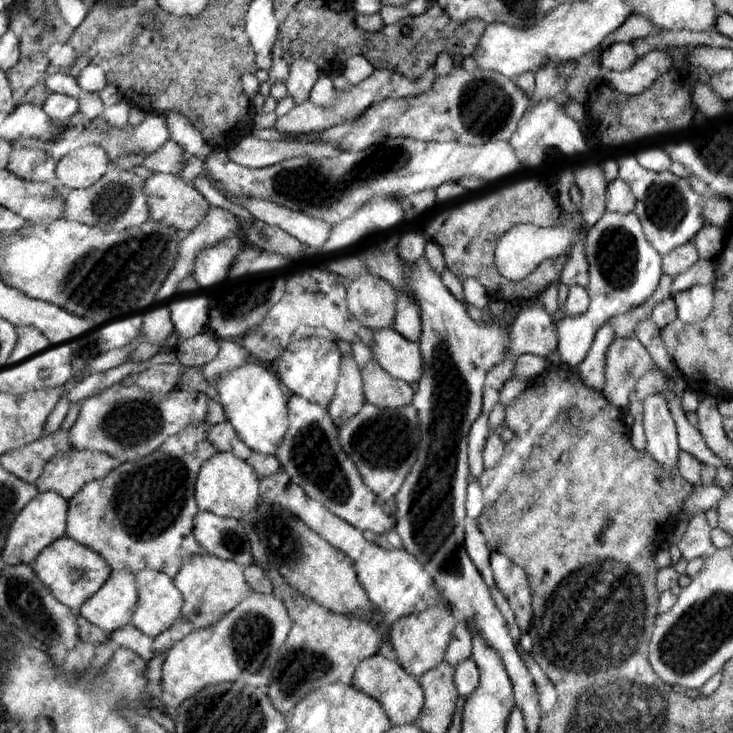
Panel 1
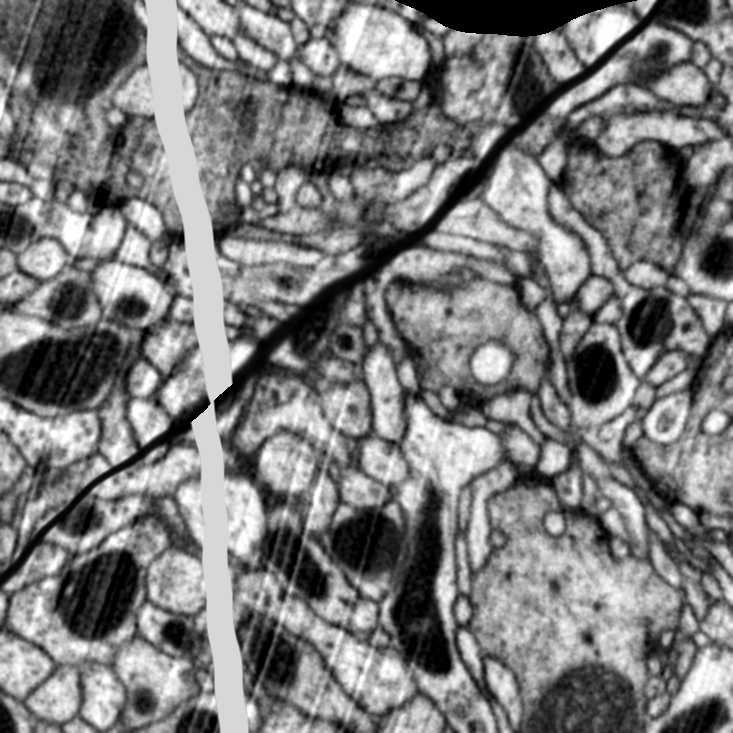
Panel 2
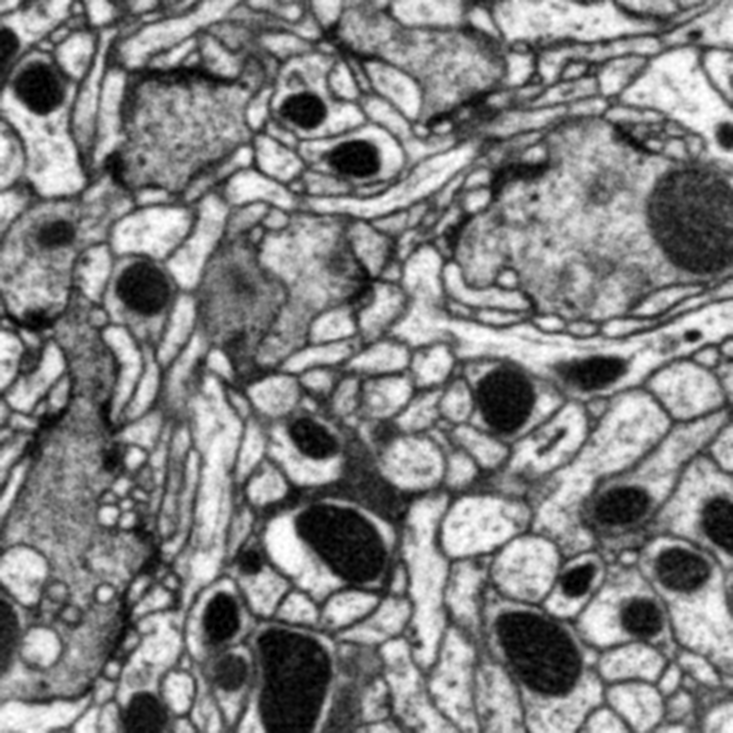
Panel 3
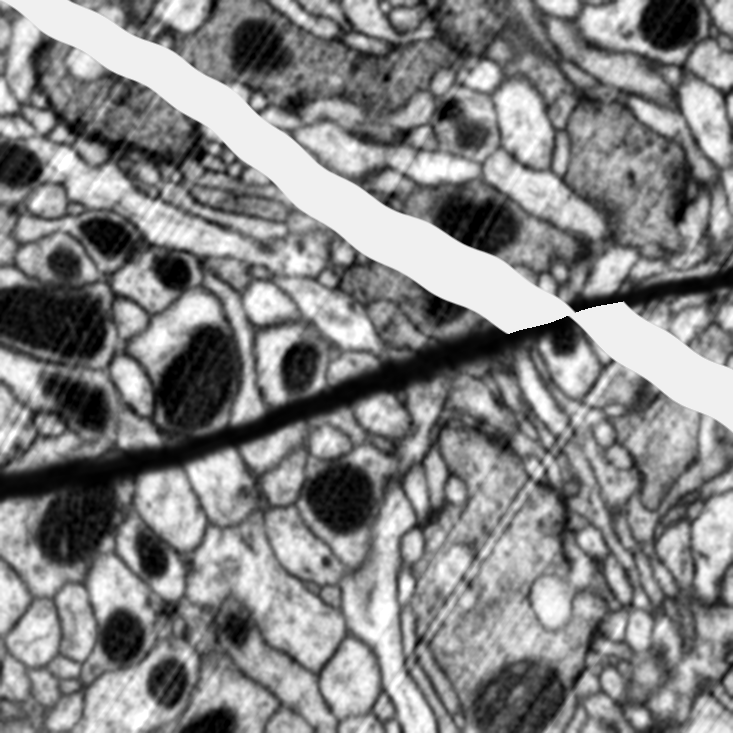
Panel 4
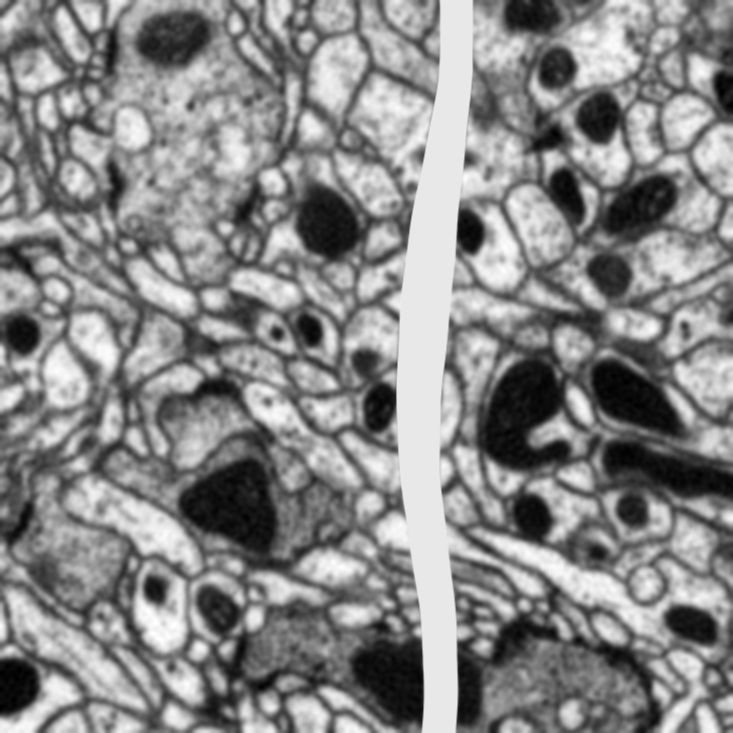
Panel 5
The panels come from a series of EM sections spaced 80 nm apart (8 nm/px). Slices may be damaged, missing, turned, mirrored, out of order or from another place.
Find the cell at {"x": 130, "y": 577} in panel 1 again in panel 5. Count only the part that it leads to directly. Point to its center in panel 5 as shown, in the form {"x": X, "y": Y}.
{"x": 681, "y": 118}

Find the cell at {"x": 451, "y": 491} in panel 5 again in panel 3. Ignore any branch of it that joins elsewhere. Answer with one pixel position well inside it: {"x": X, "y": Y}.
{"x": 241, "y": 528}

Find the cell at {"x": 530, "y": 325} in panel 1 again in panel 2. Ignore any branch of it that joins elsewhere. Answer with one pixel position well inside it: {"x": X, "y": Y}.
{"x": 518, "y": 446}

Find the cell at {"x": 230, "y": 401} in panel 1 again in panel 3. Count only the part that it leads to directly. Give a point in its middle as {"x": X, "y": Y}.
{"x": 477, "y": 523}

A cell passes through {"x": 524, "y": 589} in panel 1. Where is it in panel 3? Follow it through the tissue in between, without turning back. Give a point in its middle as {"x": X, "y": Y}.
{"x": 650, "y": 306}

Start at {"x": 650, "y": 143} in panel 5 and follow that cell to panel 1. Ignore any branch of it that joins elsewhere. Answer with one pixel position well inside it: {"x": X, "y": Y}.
{"x": 160, "y": 604}

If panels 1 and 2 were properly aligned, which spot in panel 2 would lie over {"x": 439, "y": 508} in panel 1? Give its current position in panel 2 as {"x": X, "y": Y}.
{"x": 423, "y": 606}

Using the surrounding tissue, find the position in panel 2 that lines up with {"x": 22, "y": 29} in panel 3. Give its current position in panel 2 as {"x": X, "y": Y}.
{"x": 718, "y": 37}

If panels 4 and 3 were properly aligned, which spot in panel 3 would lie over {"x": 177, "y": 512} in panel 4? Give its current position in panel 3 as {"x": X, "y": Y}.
{"x": 534, "y": 557}

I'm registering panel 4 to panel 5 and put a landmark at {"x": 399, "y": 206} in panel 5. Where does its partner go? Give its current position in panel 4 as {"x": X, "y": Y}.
{"x": 274, "y": 533}

